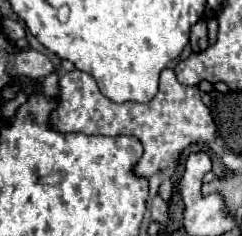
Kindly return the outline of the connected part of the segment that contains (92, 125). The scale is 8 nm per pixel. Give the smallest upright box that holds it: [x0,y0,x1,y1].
[49,68,215,178]

